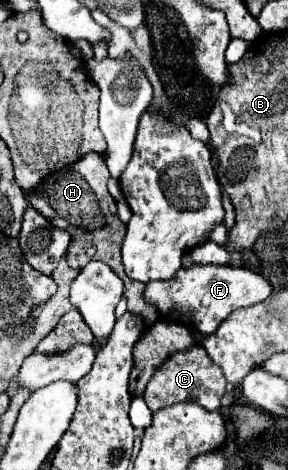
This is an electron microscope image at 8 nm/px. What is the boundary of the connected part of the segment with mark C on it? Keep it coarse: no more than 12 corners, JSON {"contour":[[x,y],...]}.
{"contour":[[201,346],[171,354],[145,388],[153,412],[217,410],[223,372]]}

